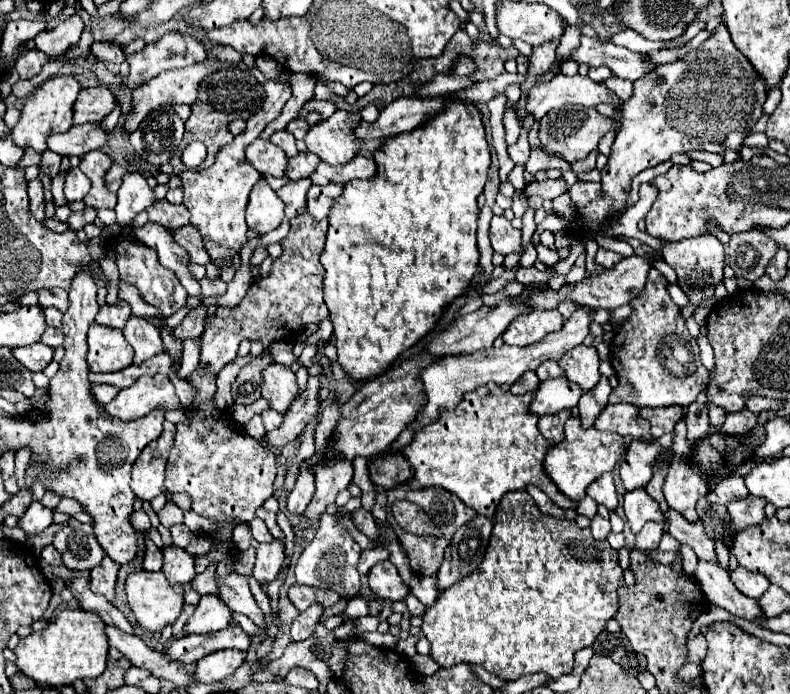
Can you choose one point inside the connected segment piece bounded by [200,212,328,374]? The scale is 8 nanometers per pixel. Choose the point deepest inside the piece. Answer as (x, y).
(275, 308)

